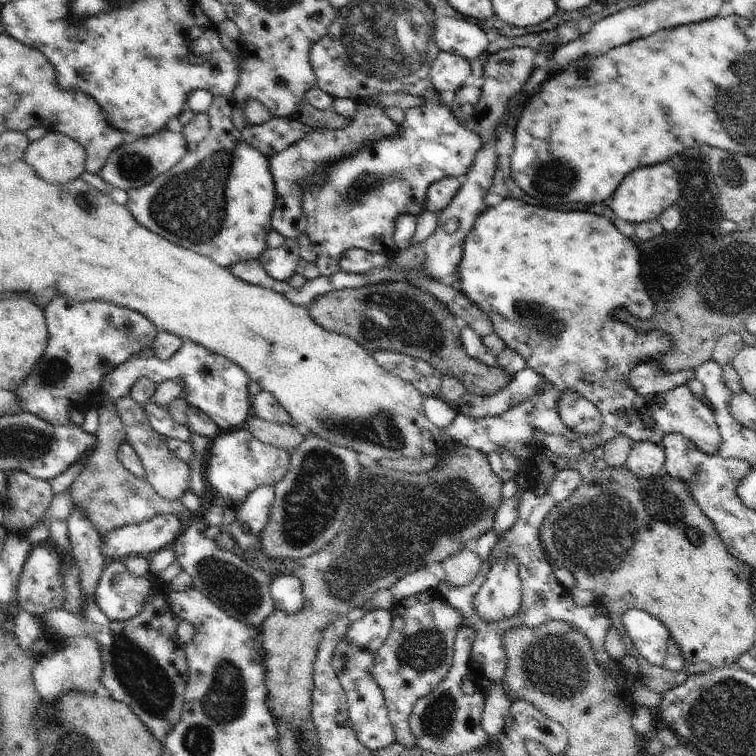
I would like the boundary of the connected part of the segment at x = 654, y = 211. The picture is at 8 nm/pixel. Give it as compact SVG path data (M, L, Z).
M670 162L655 164L634 169L618 185L612 196L612 210L623 221L638 224L648 221L656 221L657 218L670 206L674 205L680 196L678 185L680 174Z

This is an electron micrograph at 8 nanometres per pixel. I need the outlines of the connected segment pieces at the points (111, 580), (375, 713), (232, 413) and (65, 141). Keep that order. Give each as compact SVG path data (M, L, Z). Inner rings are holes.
M115 558L106 564L95 590L95 602L111 621L127 621L139 612L152 594L159 591L154 574L146 576L132 574Z
M385 609L368 611L362 619L354 621L338 642L331 660L339 681L347 694L349 719L355 735L372 752L390 746L395 741L392 723L388 718L385 698L369 669L375 663L378 649L386 642L393 614Z
M187 338L182 340L182 348L166 361L156 356L128 359L102 379L101 388L113 401L128 396L140 377L148 377L158 385L168 379L178 379L185 384L181 398L209 416L222 432L233 431L246 424L252 415L252 396L248 393L249 374L229 358Z
M52 131L44 138L31 142L22 159L44 180L66 184L86 171L87 154L85 148L73 138Z

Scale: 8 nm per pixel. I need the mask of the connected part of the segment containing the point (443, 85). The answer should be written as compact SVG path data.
M437 51L436 57L430 63L432 88L439 93L444 90L456 92L471 75L471 61L455 54Z

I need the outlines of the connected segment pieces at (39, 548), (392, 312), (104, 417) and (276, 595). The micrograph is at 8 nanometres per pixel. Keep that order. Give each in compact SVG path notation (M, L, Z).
M50 540L34 545L19 576L17 604L20 605L20 608L36 616L41 616L49 610L62 608L65 603L61 583L63 568L60 552Z
M404 279L319 296L309 313L316 324L353 338L371 355L386 350L423 360L442 376L456 377L469 393L482 398L498 392L513 379L501 366L486 366L466 354L461 343L462 324L456 316L432 293Z
M106 402L97 412L99 427L95 433L95 450L86 459L86 463L71 484L69 491L73 508L83 512L99 535L107 535L109 531L126 525L137 525L149 521L158 515L176 515L187 511L181 498L173 501L162 498L146 479L126 470L118 460L116 451L125 441L125 428L117 415L115 404Z
M282 575L276 577L272 584L272 597L275 602L276 613L284 611L288 615L303 609L303 586L298 577Z

